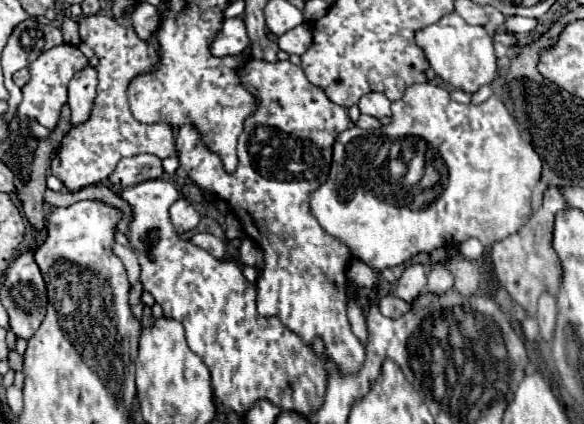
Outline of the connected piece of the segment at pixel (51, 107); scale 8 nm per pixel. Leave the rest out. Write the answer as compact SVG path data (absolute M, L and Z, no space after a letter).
M71 44L55 46L55 48L47 50L47 52L43 52L35 62L31 62L29 64L31 80L21 88L23 100L21 100L21 104L17 108L19 124L29 126L31 120L37 120L47 130L53 130L57 126L57 122L59 122L61 108L67 104L67 84L85 66L87 66L87 58L81 54L81 50L77 46L71 46Z

